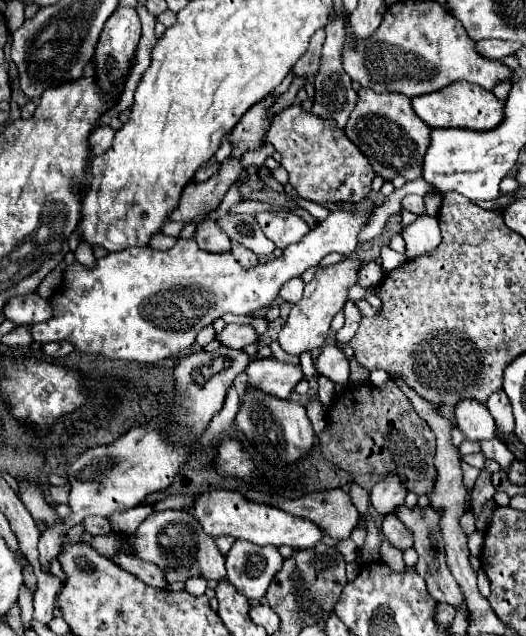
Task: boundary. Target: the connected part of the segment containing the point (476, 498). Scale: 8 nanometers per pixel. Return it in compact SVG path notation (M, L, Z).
M481 469L475 489L471 493L471 505L473 505L473 515L481 513L481 507L485 501L489 501L495 495L495 487L491 483L491 473L487 469Z

